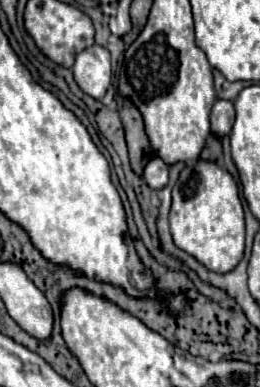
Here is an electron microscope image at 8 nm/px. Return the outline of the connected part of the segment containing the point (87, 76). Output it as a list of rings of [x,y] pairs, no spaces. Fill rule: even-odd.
[[[97,44],[83,50],[75,60],[73,76],[75,76],[77,86],[85,94],[93,96],[95,100],[101,100],[111,84],[109,50]]]

